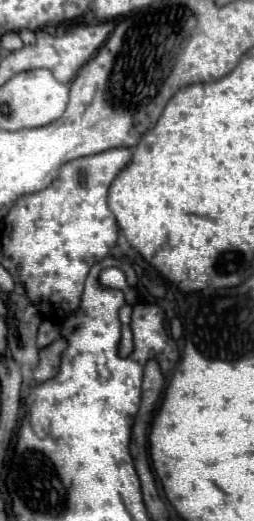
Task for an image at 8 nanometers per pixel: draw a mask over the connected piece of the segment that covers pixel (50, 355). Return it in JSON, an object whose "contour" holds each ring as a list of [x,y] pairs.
{"contour":[[[55,340],[53,344],[49,344],[49,346],[45,346],[45,348],[39,350],[39,366],[33,372],[33,378],[37,382],[49,380],[57,372],[57,368],[59,368],[59,356],[61,356],[63,348],[65,348],[65,340]]]}

